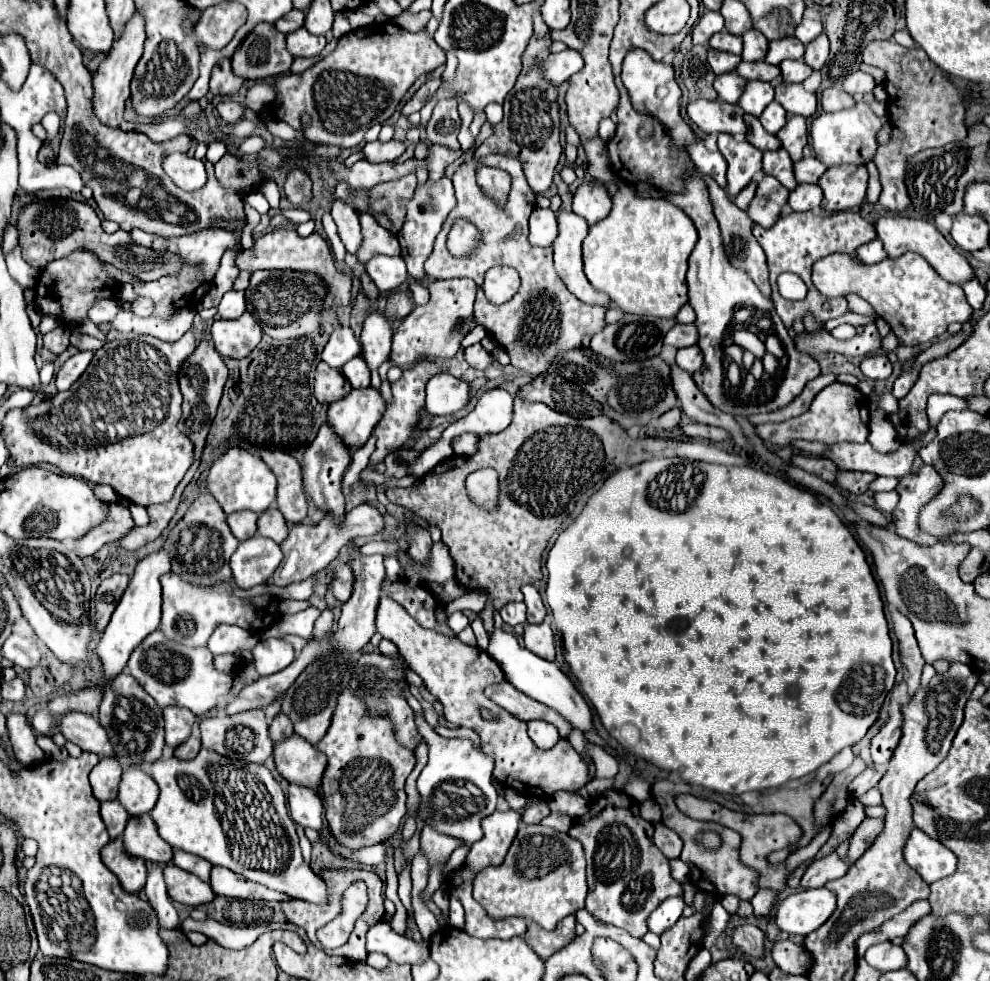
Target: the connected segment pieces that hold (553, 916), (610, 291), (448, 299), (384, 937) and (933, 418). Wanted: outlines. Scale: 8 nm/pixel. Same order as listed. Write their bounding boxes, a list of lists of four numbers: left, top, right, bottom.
[[474,825,588,929],[582,181,698,317],[390,279,476,369],[366,921,430,963],[920,395,968,447]]

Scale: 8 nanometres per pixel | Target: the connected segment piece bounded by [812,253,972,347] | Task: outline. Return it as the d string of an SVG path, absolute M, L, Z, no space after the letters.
M834 253L814 263L812 283L824 297L830 299L848 297L850 293L860 295L874 307L876 315L890 323L892 333L902 345L916 347L924 341L932 341L946 333L950 323L966 323L972 315L972 307L968 305L962 287L948 283L934 273L930 263L918 253L904 253L898 259L886 257L874 265L860 263L852 255Z

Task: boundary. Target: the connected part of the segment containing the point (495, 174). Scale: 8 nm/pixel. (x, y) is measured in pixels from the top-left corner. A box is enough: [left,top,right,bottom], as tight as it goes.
[476,167,510,203]

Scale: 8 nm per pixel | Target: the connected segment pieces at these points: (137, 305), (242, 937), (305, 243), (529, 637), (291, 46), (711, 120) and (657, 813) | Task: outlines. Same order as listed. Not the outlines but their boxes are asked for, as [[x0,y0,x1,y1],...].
[[132,297,154,317],[182,919,294,950],[236,229,352,309],[524,623,554,661],[286,27,326,57],[688,99,746,133],[640,798,662,824]]

